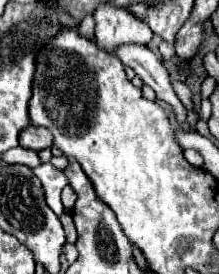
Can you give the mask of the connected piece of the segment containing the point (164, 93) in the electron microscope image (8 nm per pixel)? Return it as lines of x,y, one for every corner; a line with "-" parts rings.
130,44
130,46
122,46
114,52
124,66
130,66
142,80
144,84
152,86
156,96
164,102
168,102
174,112
176,112
176,118
178,122
182,124
182,128
186,132
192,132
190,126
186,124
186,110
182,106
182,102
178,100
176,92
172,90
170,86
170,78
168,78
168,70
162,66
162,62
156,58
156,54
146,48
146,46
136,46
136,44

